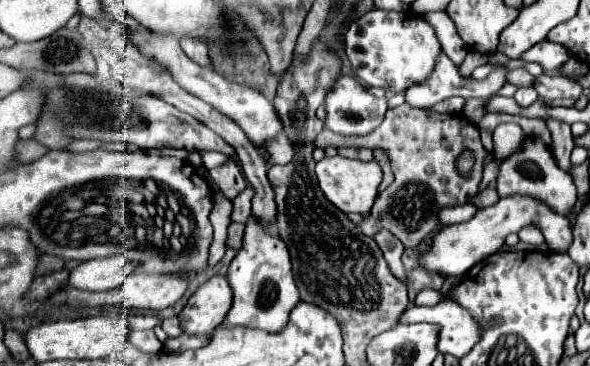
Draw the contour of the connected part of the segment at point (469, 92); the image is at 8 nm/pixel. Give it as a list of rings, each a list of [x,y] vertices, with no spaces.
[[[442,52],[438,54],[438,62],[430,74],[430,78],[426,78],[426,82],[420,82],[420,84],[414,84],[408,88],[406,92],[406,102],[414,108],[430,108],[446,98],[452,98],[452,96],[462,96],[462,98],[488,98],[488,96],[494,96],[504,84],[506,84],[506,74],[508,70],[506,68],[496,68],[490,72],[488,78],[484,80],[466,80],[460,76],[458,72],[458,66],[454,62],[450,62],[450,58]]]

